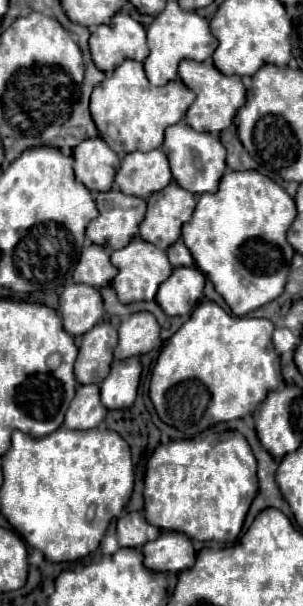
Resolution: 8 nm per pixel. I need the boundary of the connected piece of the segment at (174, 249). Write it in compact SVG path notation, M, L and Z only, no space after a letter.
M176 240L176 242L166 250L166 254L168 254L168 260L170 260L170 264L172 264L174 268L178 268L178 266L194 266L194 258L192 258L190 250L184 246L182 240Z

